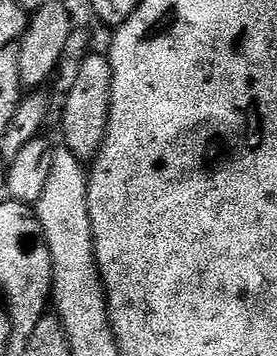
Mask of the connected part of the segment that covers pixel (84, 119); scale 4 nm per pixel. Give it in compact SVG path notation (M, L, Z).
M90 52L83 59L83 67L79 67L75 87L71 87L69 94L63 98L63 105L65 105L65 110L61 113L61 133L65 136L63 145L83 163L92 162L101 149L109 126L112 86L113 68L109 66L108 56Z

